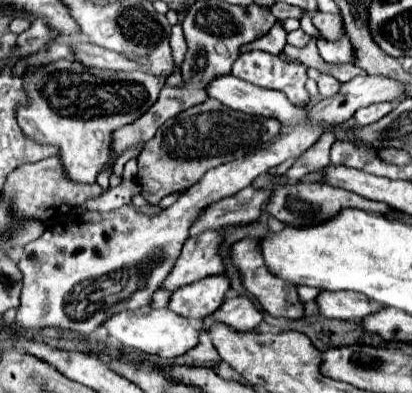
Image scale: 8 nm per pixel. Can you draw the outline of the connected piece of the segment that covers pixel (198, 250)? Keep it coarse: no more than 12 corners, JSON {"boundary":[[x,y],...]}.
{"boundary":[[222,230],[188,238],[160,288],[174,292],[222,274]]}

